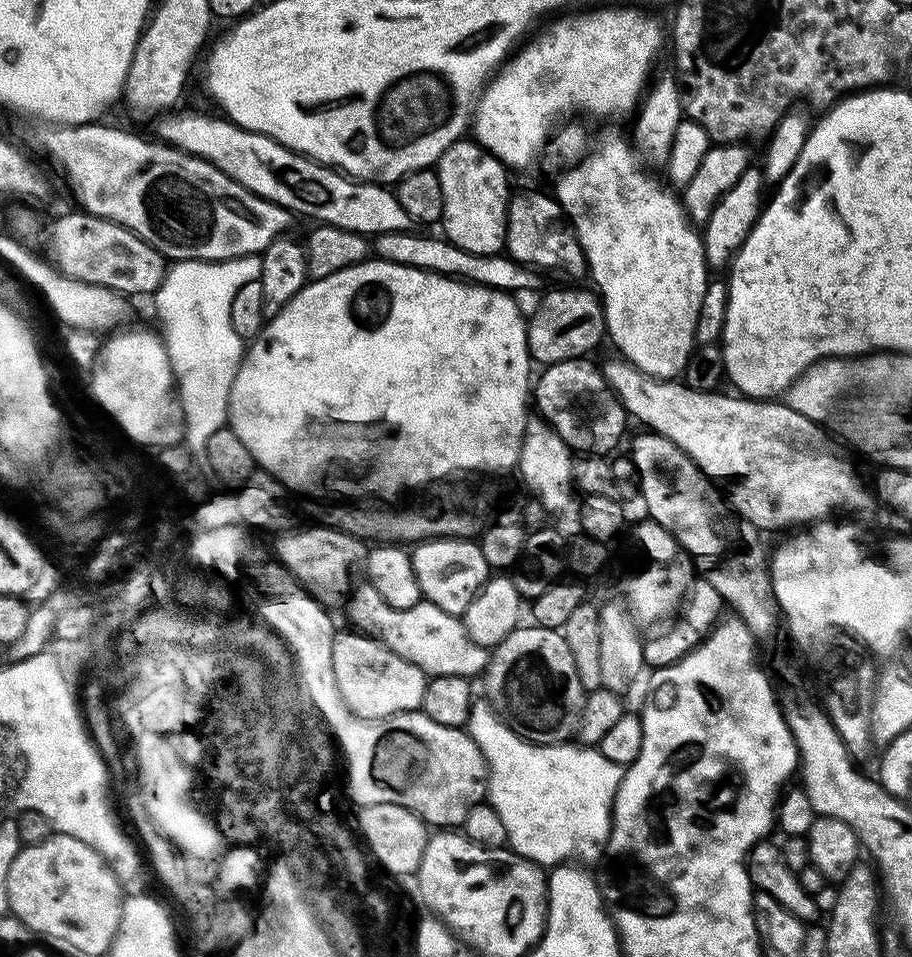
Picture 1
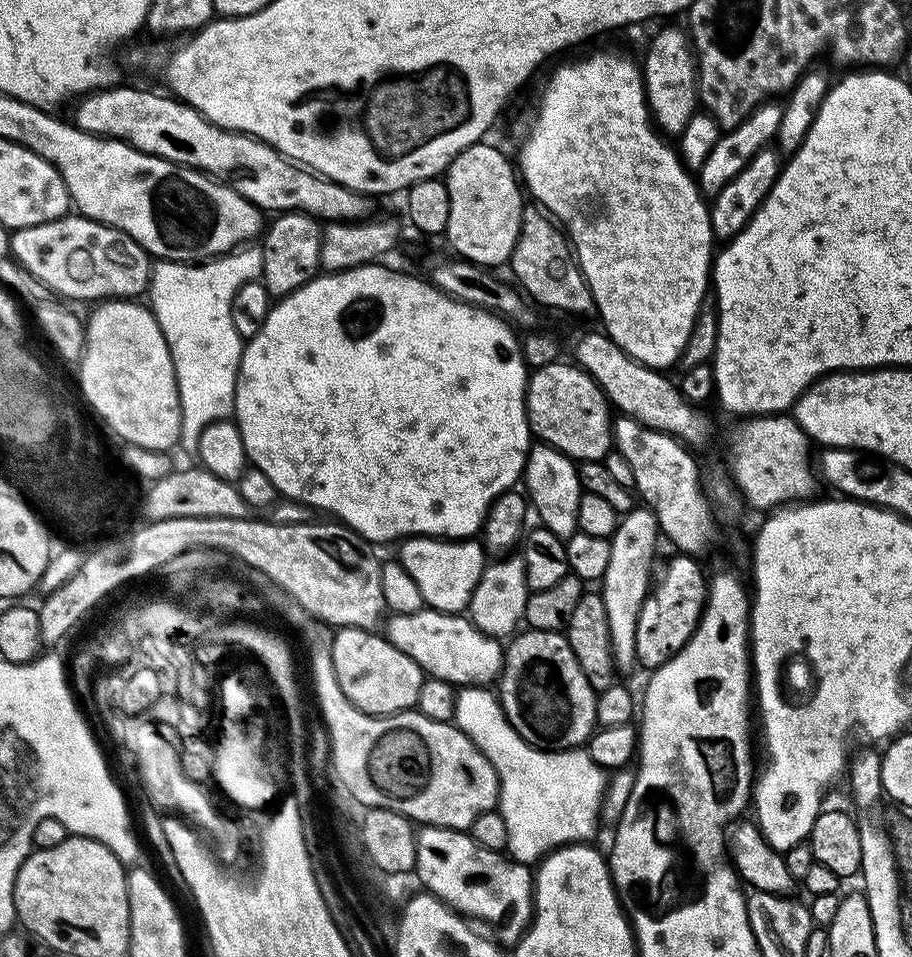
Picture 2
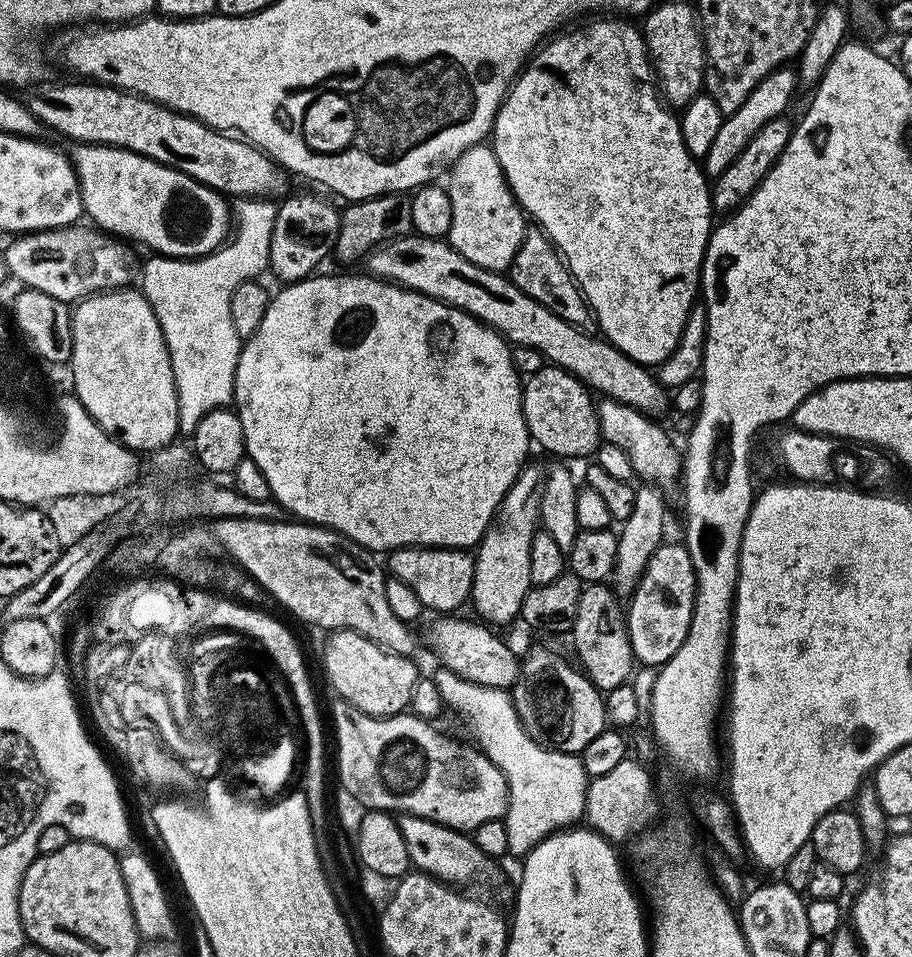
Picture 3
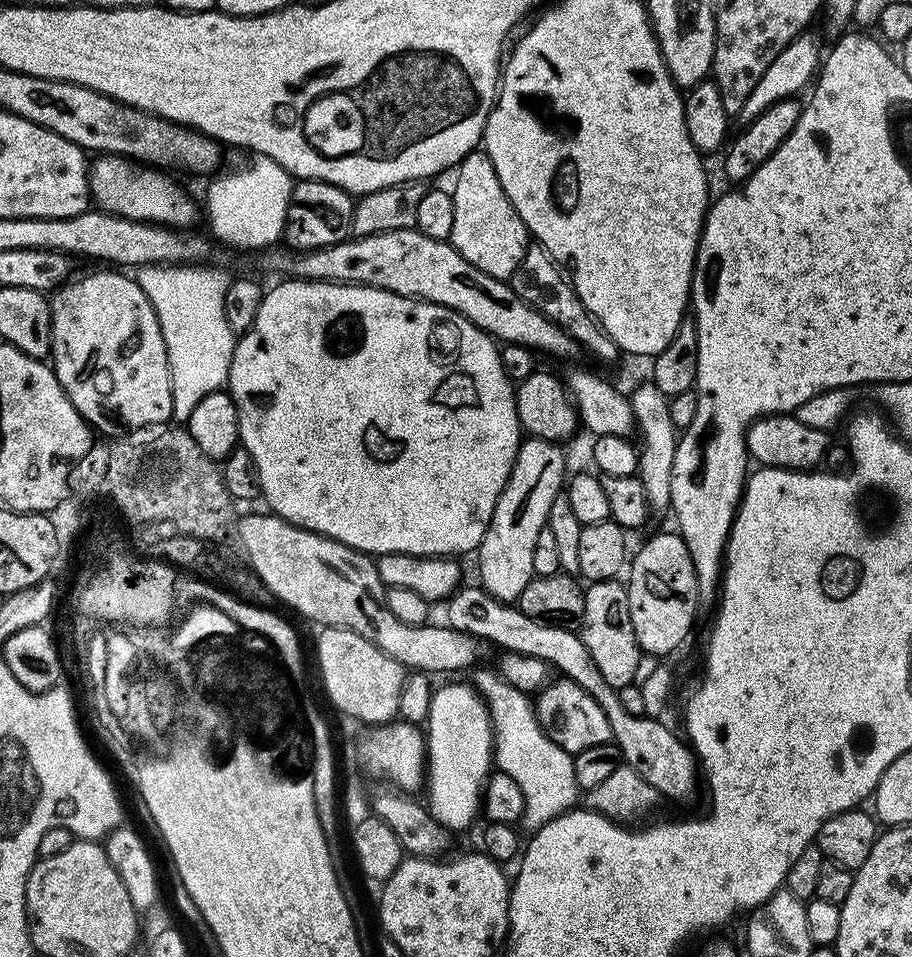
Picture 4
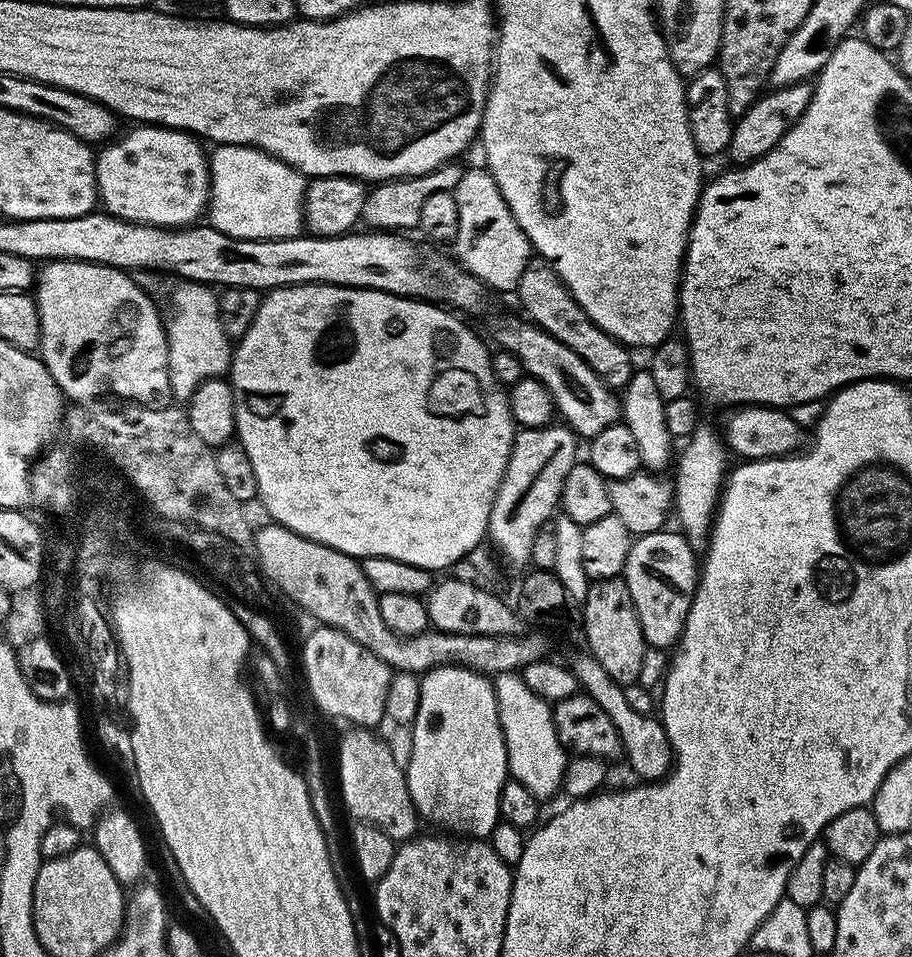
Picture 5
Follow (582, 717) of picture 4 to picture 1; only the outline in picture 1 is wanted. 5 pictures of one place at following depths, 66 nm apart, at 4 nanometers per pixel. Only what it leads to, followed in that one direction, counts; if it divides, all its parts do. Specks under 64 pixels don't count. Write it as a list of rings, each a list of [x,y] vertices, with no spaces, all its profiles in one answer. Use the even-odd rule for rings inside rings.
[[[517,626],[502,643],[491,649],[488,666],[482,673],[484,692],[492,711],[499,714],[523,740],[532,744],[562,744],[577,735],[580,716],[584,713],[586,693],[582,682],[578,682],[578,670],[566,638],[555,628]]]

